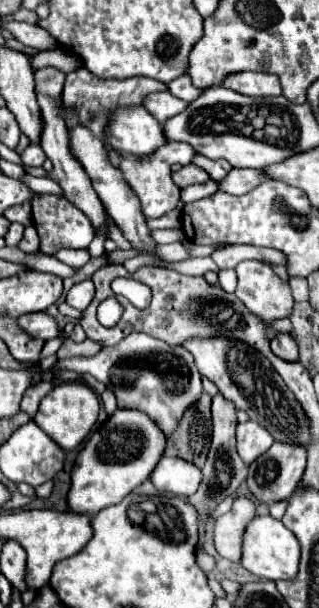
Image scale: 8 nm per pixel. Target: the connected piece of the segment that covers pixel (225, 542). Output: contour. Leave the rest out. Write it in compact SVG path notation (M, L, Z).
M235 498L227 514L219 516L213 526L213 544L219 556L239 562L243 526L255 516L255 504L249 498Z

